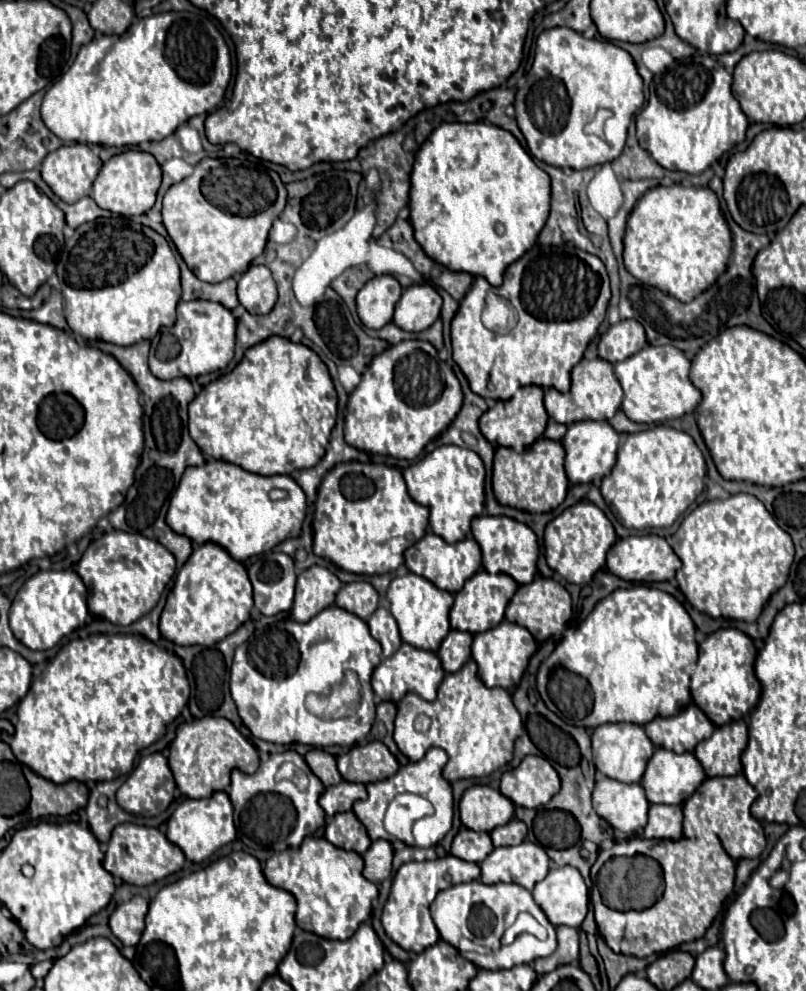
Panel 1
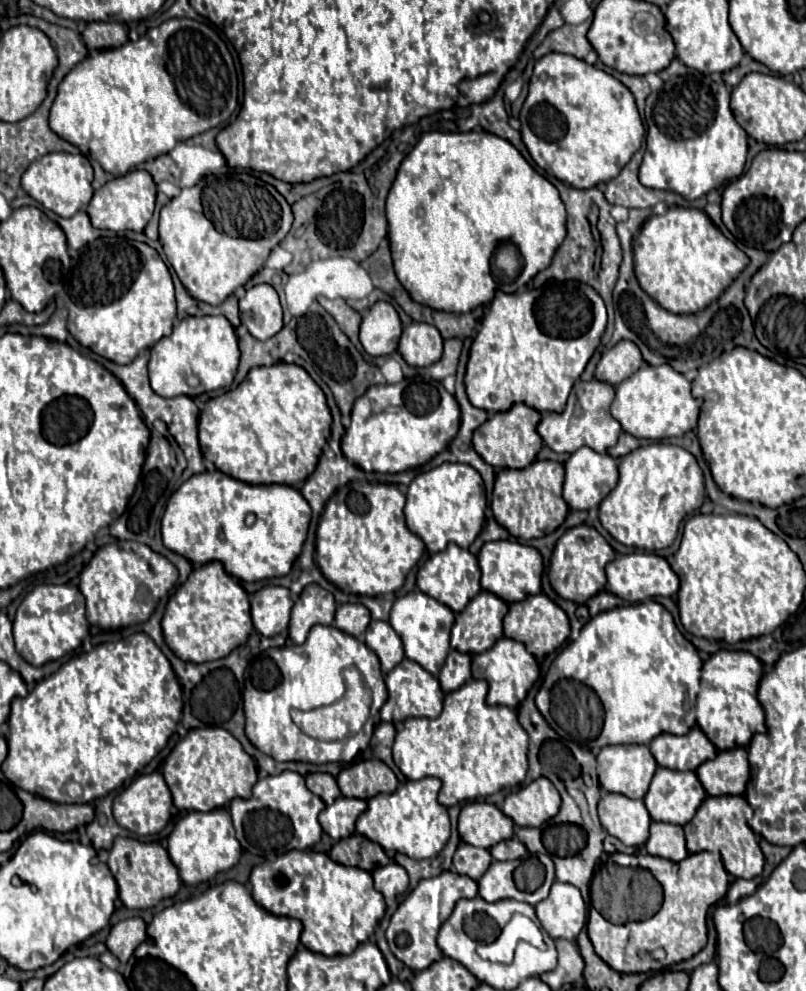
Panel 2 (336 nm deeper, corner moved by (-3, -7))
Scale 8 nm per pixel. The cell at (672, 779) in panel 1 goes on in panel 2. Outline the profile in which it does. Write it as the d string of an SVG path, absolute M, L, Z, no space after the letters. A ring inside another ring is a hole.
M659 766L643 800L653 820L683 826L695 816L705 796L707 792L695 772L679 772Z

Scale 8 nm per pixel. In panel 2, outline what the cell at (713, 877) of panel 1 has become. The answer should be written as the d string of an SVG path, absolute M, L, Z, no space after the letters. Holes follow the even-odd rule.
M697 852L689 854L681 862L673 862L651 854L611 854L611 860L616 864L639 864L641 868L651 868L651 872L655 872L663 884L663 904L659 916L623 926L615 926L590 907L587 934L595 952L611 968L626 974L662 971L701 952L701 948L707 944L707 912L727 894L729 886L729 874L721 862L721 856L717 852ZM655 948L663 948L667 952L665 960L651 958Z

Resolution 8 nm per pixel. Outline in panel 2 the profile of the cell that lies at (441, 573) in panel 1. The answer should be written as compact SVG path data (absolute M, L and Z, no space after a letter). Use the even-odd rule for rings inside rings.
M449 544L443 552L431 554L425 560L425 564L419 568L417 588L429 594L431 598L439 600L441 604L449 606L453 612L461 612L481 592L479 578L481 578L481 570L479 570L477 558L469 550L459 548L457 544Z

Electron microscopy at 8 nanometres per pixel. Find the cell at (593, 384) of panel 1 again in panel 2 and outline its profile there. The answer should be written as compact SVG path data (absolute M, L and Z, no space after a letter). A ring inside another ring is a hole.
M577 380L577 384L571 390L571 396L567 400L567 408L561 414L543 414L543 420L539 424L539 434L543 442L553 452L575 452L581 446L589 446L595 452L605 452L607 448L617 444L617 438L621 434L621 424L611 416L609 406L613 402L615 390L611 384L601 380Z

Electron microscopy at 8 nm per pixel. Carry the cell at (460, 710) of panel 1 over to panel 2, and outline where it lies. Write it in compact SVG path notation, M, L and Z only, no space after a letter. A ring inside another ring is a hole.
M471 680L463 688L445 694L443 712L439 718L407 718L399 728L393 744L393 760L399 770L409 780L419 780L425 776L435 776L443 782L439 792L439 802L443 806L453 806L465 800L475 800L477 796L489 796L505 786L517 786L523 782L527 772L527 746L529 736L519 724L515 710L507 706L489 706L485 702L487 682Z

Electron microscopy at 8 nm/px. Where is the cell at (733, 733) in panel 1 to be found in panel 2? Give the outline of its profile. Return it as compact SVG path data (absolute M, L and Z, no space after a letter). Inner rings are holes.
M745 748L717 752L713 760L697 768L697 776L709 796L743 794L749 780L749 762Z

